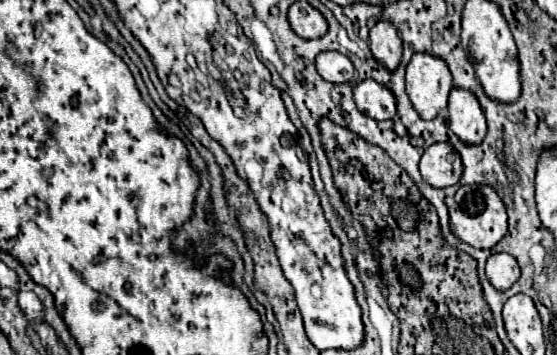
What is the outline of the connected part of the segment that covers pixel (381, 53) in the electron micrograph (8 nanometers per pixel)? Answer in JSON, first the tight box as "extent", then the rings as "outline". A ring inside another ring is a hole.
{"extent":[370,21,402,71],"outline":[[[380,21],[370,29],[370,51],[372,57],[388,71],[394,71],[400,65],[402,41],[392,23]]]}

